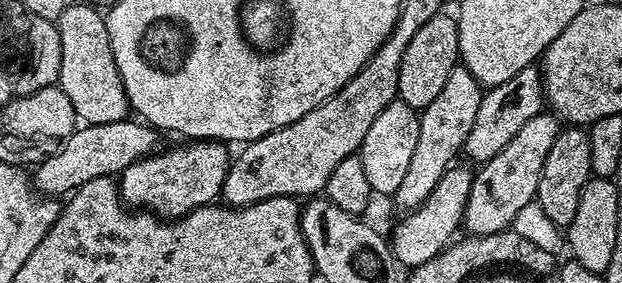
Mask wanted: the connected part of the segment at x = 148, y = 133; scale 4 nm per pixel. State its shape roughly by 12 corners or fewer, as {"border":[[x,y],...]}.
{"border":[[138,118],[75,127],[32,183],[65,197],[159,147]]}

